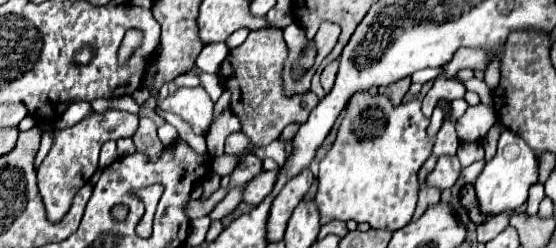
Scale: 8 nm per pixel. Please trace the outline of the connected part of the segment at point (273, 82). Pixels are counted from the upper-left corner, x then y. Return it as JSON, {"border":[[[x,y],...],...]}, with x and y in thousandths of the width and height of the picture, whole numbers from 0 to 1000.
{"border":[[[460,117],[446,157],[421,190],[392,278],[392,310],[406,367],[414,367],[414,448],[428,472],[435,528],[442,528],[453,593],[478,593],[493,569],[518,496],[547,496],[558,440],[572,415],[572,391],[561,367],[514,383],[507,351],[511,246],[518,230],[518,190],[507,141],[507,117]]]}

